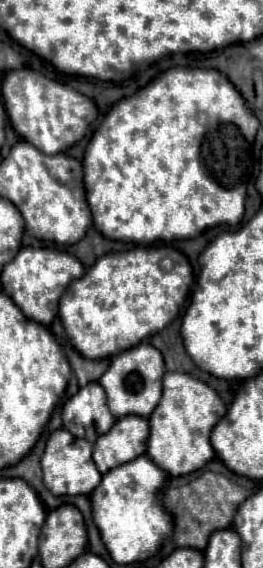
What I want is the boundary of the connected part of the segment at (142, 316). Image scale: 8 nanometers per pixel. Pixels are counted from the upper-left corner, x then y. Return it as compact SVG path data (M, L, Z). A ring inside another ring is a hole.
M137 246L127 252L115 252L101 256L83 278L77 278L71 282L71 286L65 290L61 302L59 302L59 316L63 320L63 326L67 330L67 336L71 338L73 346L89 360L99 358L111 358L131 346L137 346L145 338L157 334L163 330L177 314L181 304L185 302L191 286L193 286L193 274L187 258L169 246ZM163 258L173 258L175 266L171 274L167 274L159 264Z

